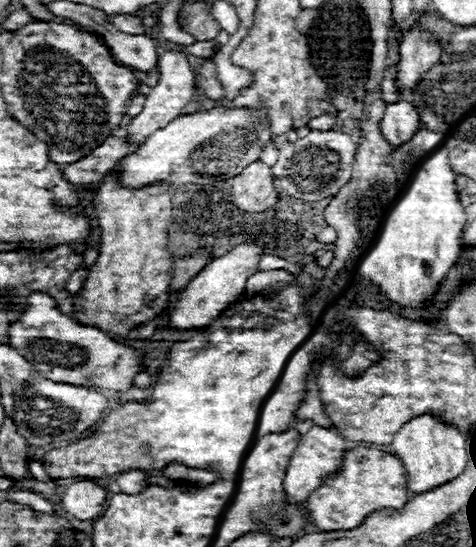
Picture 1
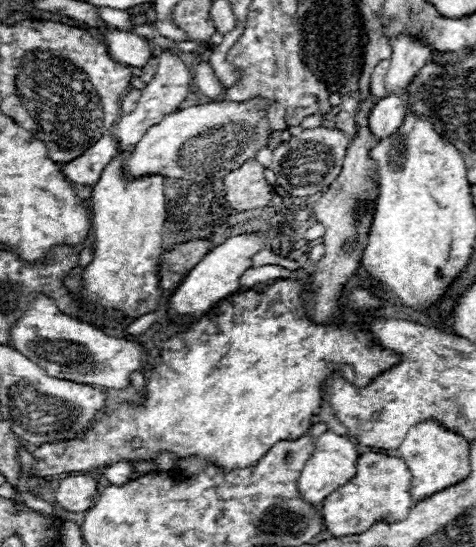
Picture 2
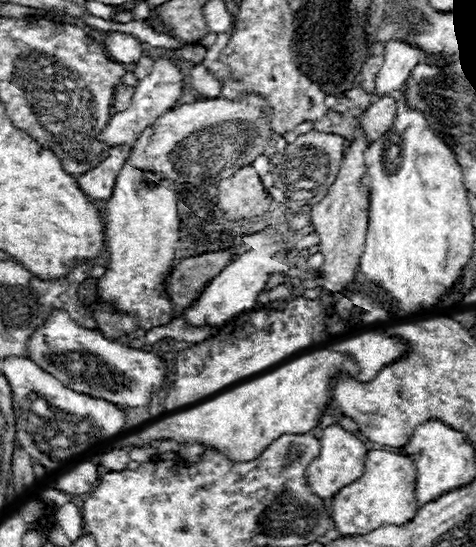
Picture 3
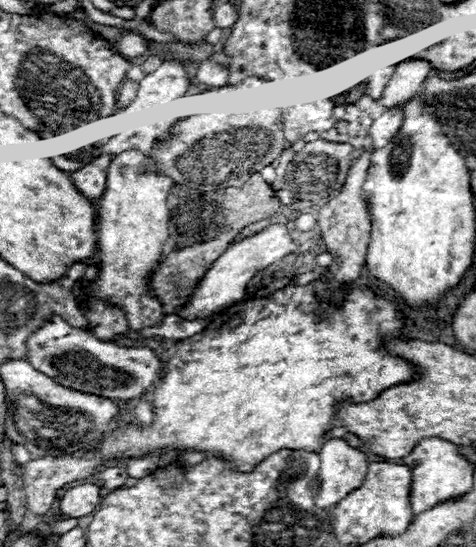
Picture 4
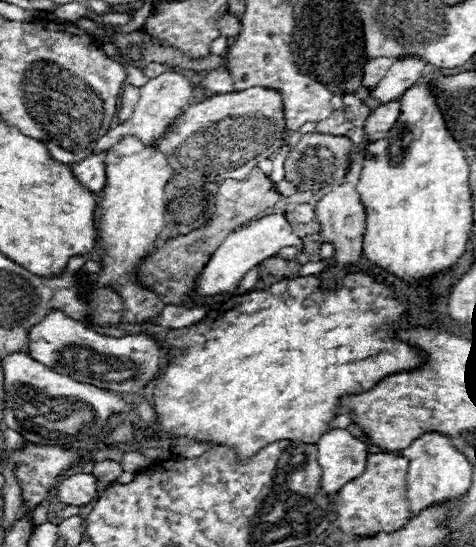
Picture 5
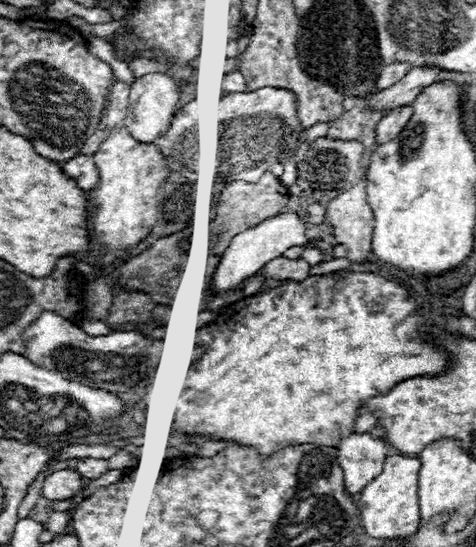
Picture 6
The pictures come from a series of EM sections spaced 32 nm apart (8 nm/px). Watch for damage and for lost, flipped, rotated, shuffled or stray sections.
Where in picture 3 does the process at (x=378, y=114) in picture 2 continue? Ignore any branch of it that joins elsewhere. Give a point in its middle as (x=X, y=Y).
(x=381, y=117)

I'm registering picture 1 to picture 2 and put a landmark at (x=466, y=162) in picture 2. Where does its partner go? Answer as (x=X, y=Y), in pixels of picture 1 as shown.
(x=452, y=154)

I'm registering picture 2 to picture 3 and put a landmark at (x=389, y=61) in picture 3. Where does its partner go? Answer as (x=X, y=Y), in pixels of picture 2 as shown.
(x=397, y=63)

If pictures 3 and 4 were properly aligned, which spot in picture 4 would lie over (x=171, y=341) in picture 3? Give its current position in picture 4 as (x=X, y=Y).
(x=162, y=339)

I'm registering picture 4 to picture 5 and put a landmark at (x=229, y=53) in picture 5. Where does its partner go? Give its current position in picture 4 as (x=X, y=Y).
(x=226, y=44)

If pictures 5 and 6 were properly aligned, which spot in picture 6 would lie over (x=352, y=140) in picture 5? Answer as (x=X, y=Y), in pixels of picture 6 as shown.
(x=363, y=142)

